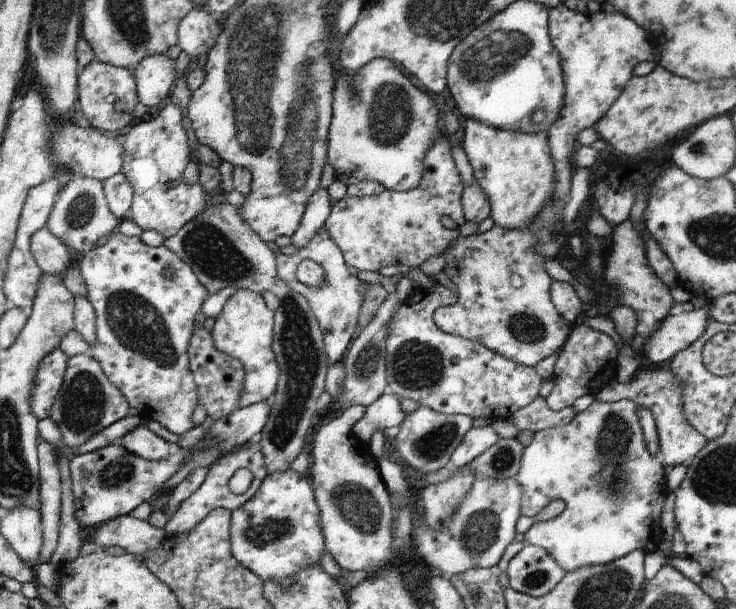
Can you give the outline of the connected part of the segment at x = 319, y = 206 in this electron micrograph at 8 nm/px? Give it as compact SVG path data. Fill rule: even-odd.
M318 188L308 200L306 211L302 216L300 227L291 237L292 246L298 249L304 248L310 242L312 236L324 228L331 214L331 208L334 201L329 196L326 188Z

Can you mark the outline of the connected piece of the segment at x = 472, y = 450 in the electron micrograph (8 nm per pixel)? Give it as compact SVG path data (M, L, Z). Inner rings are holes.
M472 427L458 445L458 448L451 454L450 465L453 467L464 467L472 462L477 456L486 452L487 448L494 446L498 442L499 436L491 427Z

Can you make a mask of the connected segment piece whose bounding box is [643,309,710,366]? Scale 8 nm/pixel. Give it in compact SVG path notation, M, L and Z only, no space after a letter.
M702 309L666 316L643 344L643 355L658 366L667 364L675 354L702 336L709 320L709 314Z

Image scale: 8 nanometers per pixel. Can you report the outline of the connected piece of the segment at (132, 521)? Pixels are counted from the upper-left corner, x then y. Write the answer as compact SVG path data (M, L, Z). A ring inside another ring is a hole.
M130 514L118 516L94 528L94 543L100 549L119 546L126 553L142 555L156 552L164 544L164 530L154 528L147 520L132 518Z

